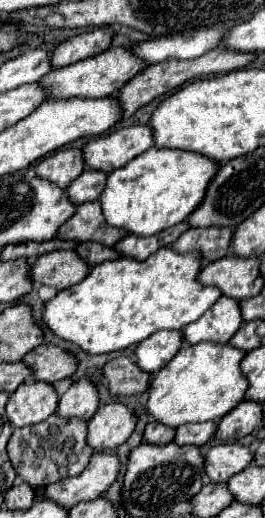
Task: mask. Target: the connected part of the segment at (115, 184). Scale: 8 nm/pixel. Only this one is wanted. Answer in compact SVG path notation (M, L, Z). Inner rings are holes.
M149 148L147 152L133 158L129 164L109 172L105 190L99 196L103 216L105 216L107 224L113 228L123 228L135 236L153 236L165 228L171 228L171 226L183 222L189 216L191 208L195 208L195 204L199 204L199 200L203 200L203 188L207 188L207 180L211 174L215 174L215 168L217 168L217 164L213 160L205 160L205 156L199 156L193 152Z

